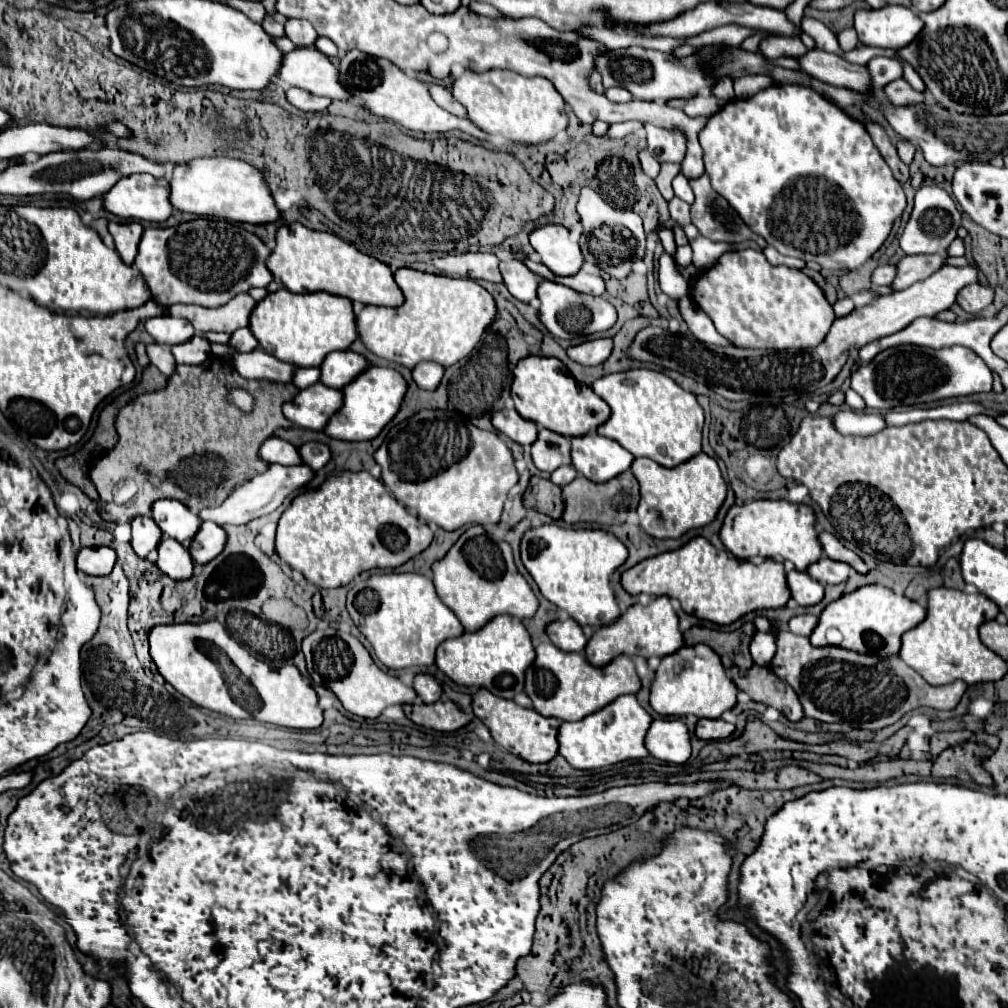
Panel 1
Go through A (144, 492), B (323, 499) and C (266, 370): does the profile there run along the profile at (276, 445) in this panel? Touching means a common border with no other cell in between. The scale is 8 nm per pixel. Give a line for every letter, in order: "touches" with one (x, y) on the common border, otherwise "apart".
A: touches (259, 451)
B: apart
C: apart

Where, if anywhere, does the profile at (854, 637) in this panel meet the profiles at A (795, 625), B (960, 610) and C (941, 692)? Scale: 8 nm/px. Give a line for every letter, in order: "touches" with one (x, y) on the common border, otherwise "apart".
A: touches (815, 627)
B: touches (910, 629)
C: touches (851, 650)

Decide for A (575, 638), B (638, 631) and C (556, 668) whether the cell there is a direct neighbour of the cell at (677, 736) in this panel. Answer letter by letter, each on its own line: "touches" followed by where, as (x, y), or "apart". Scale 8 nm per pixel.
A: apart
B: apart
C: apart

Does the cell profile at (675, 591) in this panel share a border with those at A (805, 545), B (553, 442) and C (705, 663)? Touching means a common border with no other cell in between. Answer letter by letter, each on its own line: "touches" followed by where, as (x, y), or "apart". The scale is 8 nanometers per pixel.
A: touches (735, 557)
B: apart
C: apart

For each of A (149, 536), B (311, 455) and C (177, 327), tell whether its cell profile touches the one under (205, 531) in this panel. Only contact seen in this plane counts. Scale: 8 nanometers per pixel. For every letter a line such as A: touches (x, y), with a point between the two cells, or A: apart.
A: apart
B: apart
C: apart

